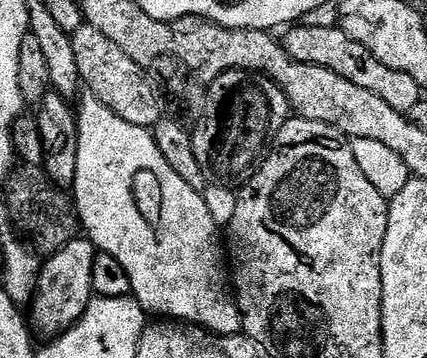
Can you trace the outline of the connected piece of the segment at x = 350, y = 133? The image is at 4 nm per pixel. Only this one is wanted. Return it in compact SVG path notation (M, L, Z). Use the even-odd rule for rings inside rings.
M227 26L207 30L207 34L203 34L203 38L207 38L207 54L203 54L203 62L199 62L199 66L207 66L207 84L214 81L211 74L219 78L226 73L223 66L255 76L264 74L283 89L284 96L291 101L300 119L331 126L348 139L364 138L381 144L395 144L395 140L399 140L408 115L389 108L381 96L337 76L337 72L329 68L293 60L284 52L282 41L275 39L274 42L271 37L265 30L230 30Z

